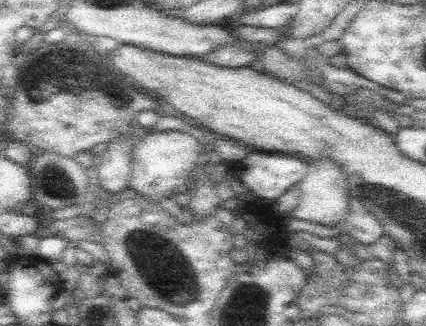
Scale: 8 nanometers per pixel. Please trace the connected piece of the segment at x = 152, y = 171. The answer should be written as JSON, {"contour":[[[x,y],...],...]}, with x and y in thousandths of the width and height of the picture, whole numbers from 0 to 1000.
{"contour":[[[423,399],[362,402],[333,417],[333,433],[315,451],[305,577],[357,620],[376,620],[434,592],[439,558],[472,509],[479,442],[441,405]]]}

